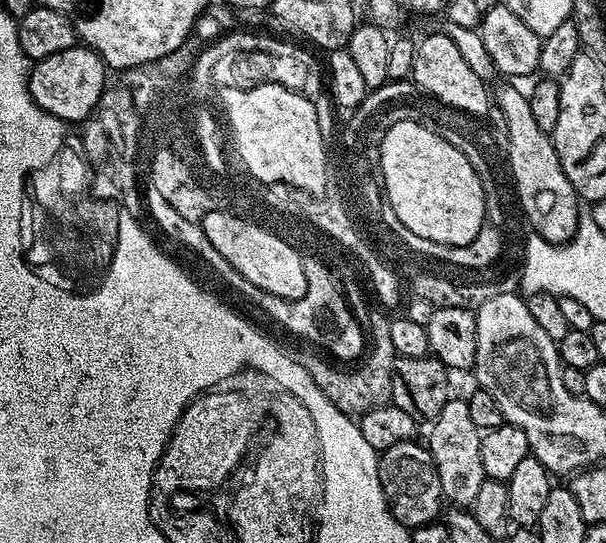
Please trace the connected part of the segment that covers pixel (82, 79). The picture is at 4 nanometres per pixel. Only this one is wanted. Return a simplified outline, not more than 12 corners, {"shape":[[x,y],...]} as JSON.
{"shape":[[76,46],[34,61],[33,102],[83,122],[108,87],[96,52]]}

